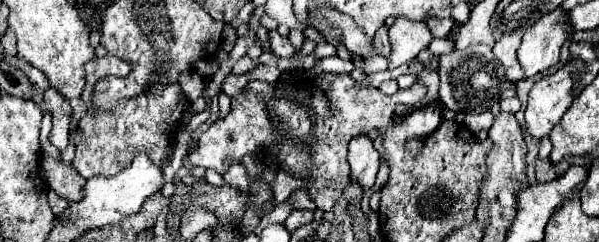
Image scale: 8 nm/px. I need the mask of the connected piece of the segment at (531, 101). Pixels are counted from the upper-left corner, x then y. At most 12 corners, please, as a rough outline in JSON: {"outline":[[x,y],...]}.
{"outline":[[582,60],[544,76],[528,96],[524,116],[540,140],[574,100]]}

